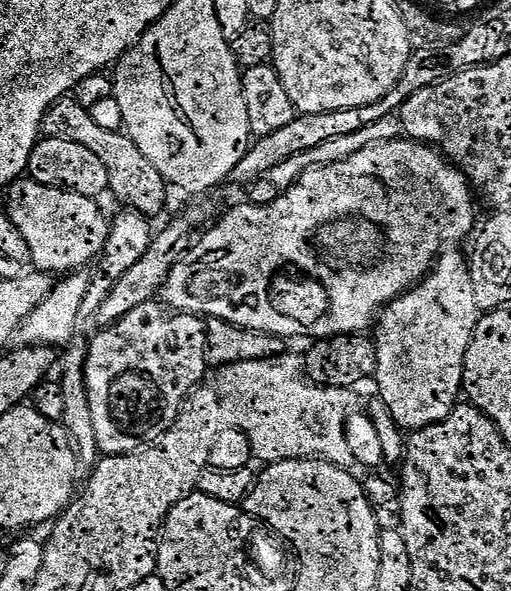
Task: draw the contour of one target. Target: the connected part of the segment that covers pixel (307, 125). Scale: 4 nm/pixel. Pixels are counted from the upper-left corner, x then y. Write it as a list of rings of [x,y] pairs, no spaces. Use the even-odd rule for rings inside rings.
[[[372,104],[367,107],[352,108],[347,111],[328,112],[321,115],[298,115],[292,124],[285,126],[275,134],[262,136],[256,139],[249,148],[248,154],[235,166],[230,176],[230,183],[249,184],[257,178],[273,171],[287,160],[313,150],[331,140],[351,136],[379,120],[380,105]]]

